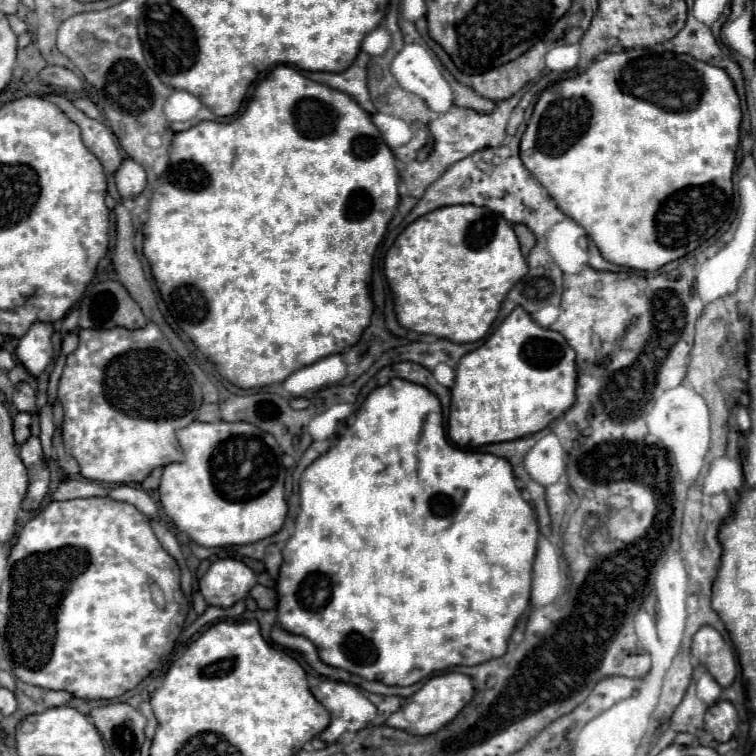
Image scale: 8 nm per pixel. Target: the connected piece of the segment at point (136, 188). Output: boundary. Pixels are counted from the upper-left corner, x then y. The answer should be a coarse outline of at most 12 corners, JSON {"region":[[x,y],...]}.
{"region":[[127,158],[115,172],[121,198],[137,198],[147,184],[141,164]]}

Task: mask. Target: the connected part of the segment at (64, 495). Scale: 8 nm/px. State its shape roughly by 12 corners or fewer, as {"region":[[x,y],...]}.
{"region":[[65,480],[53,500],[105,496],[107,488],[89,480]]}

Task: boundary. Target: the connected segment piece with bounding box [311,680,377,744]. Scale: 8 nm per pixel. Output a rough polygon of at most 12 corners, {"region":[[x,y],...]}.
{"region":[[321,680],[311,692],[331,714],[327,744],[363,730],[377,708],[357,686]]}

